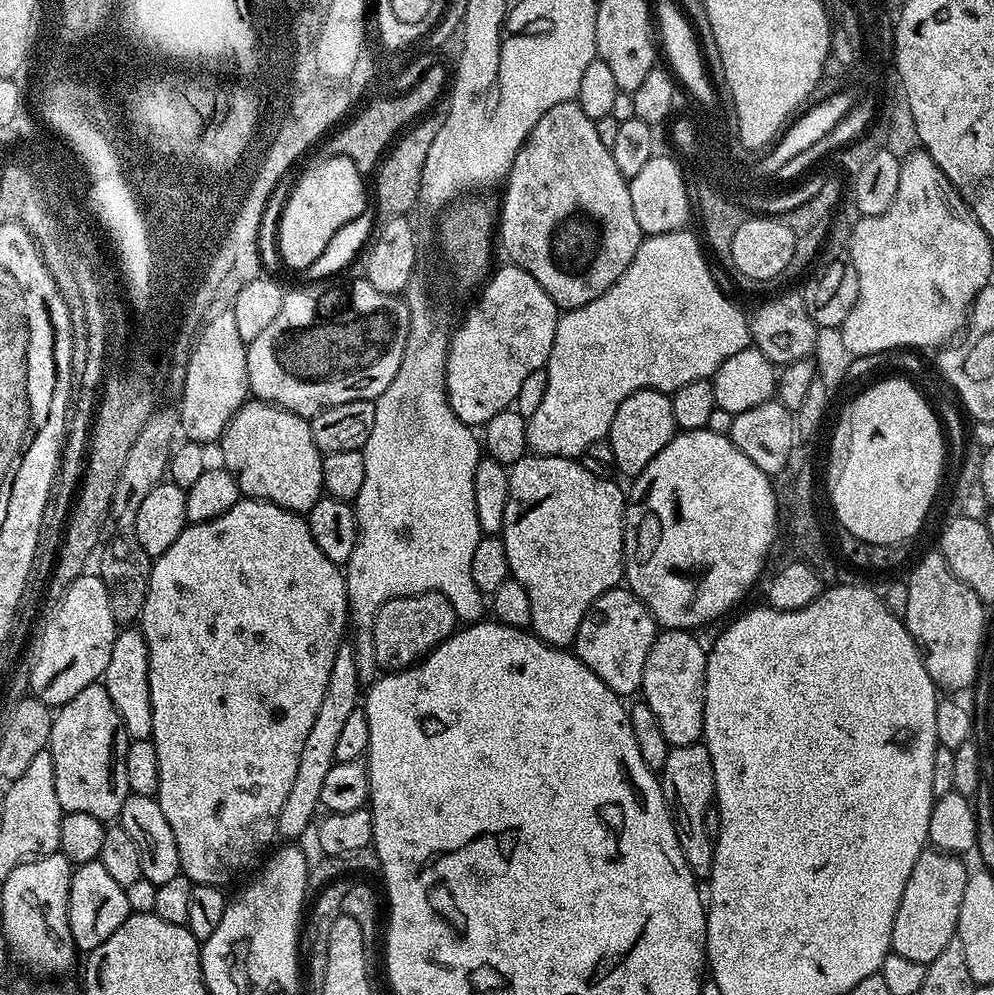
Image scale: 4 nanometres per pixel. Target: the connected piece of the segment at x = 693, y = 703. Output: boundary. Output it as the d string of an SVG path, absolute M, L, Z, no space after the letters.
M665 628L657 631L656 641L646 654L642 674L642 700L654 710L658 726L669 746L677 748L697 743L704 735L704 683L708 652L695 640L691 631Z

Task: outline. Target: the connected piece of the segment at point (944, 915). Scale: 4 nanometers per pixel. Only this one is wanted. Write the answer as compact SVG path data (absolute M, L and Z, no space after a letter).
M925 850L918 858L918 862L914 862L914 870L910 870L910 878L906 878L906 886L902 888L902 902L898 902L898 912L894 914L894 926L892 927L892 946L891 951L902 954L902 958L910 958L914 962L922 962L930 965L934 962L934 958L938 958L938 954L942 954L942 950L946 950L946 946L956 934L958 926L958 910L962 910L962 894L966 894L966 882L970 875L969 869L964 869L964 864L959 855L942 852L939 850Z

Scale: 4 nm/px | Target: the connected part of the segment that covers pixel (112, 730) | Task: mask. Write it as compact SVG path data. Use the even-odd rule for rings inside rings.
M97 682L86 686L78 698L70 698L70 702L59 705L52 717L52 733L48 739L47 751L52 753L54 762L54 790L58 794L58 802L64 812L81 812L94 814L94 818L112 822L120 816L122 806L129 798L126 782L126 750L130 743L128 731L120 722L120 714L103 683Z

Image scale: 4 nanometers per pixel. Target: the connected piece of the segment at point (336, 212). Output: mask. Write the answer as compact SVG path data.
M326 158L315 163L293 186L280 216L280 256L288 268L305 270L311 266L329 245L330 238L351 219L358 218L370 200L369 193L364 193L365 177L352 159Z

